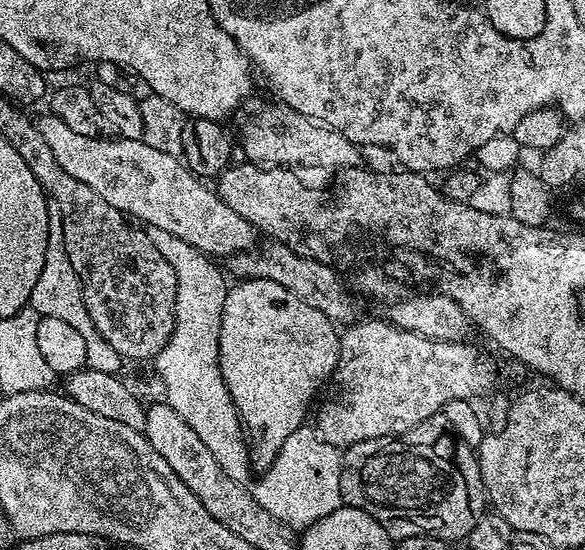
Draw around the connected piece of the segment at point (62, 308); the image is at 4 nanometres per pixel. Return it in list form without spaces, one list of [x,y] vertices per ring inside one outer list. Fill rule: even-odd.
[[[53,227],[49,230],[49,246],[45,252],[43,271],[39,271],[39,279],[29,296],[28,308],[32,309],[38,318],[50,317],[56,321],[62,321],[65,325],[75,327],[75,331],[79,331],[79,335],[83,335],[85,340],[85,346],[87,347],[85,363],[88,368],[104,373],[120,374],[122,372],[122,357],[101,338],[99,331],[95,331],[95,327],[87,315],[85,305],[81,301],[81,287],[77,283],[77,276],[63,251],[60,228]]]

